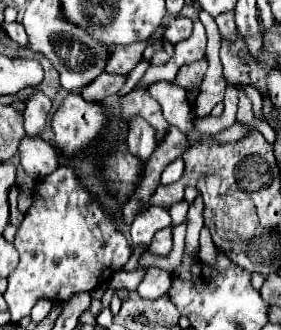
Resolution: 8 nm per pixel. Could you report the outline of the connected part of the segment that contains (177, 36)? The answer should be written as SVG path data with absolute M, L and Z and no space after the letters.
M176 17L172 21L166 23L166 29L164 29L164 37L170 41L170 43L180 43L184 39L188 39L192 35L192 21L188 17Z

